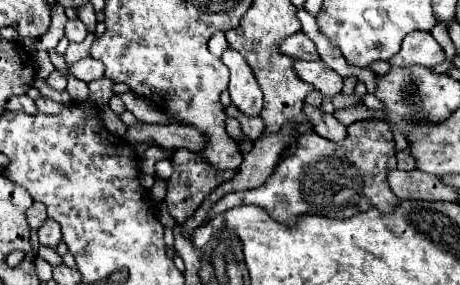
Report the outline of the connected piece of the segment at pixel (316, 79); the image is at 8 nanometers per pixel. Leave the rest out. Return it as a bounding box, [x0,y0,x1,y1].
[294,60,344,96]

